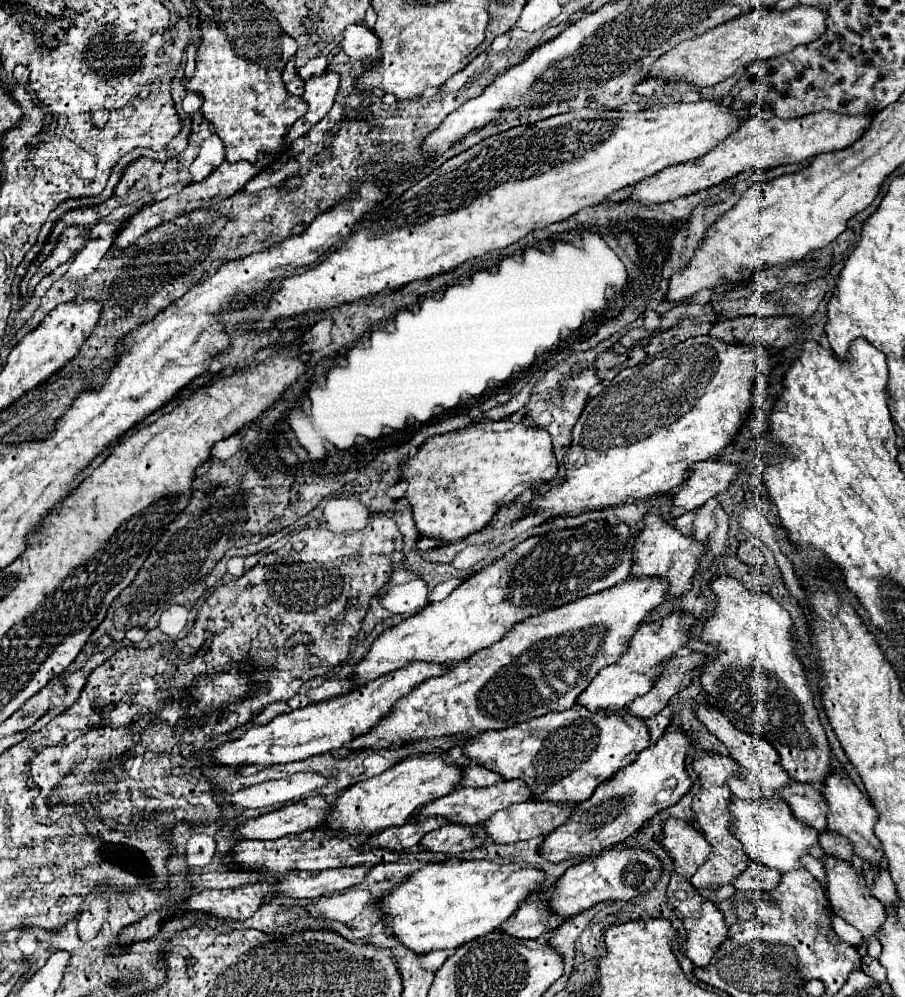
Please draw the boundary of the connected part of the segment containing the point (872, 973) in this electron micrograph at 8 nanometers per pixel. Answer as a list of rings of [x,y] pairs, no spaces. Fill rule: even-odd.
[[[863,955],[863,957],[861,957],[861,969],[863,969],[869,977],[873,977],[875,981],[885,981],[883,965],[879,965],[877,959],[873,959],[873,957],[869,957],[869,955]]]

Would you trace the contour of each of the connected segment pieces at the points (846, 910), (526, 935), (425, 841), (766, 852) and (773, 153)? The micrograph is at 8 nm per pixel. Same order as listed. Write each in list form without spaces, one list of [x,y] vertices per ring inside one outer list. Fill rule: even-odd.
[[[825,855],[823,857],[823,867],[825,867],[825,875],[827,875],[827,899],[831,903],[833,913],[839,915],[849,925],[853,925],[855,929],[859,929],[861,935],[863,935],[863,939],[875,937],[875,933],[879,931],[881,923],[885,921],[885,909],[867,891],[867,887],[865,887],[865,875],[861,871],[857,871],[853,867],[853,863],[843,861],[839,857],[833,857],[833,855]]]
[[[529,897],[527,903],[521,903],[519,911],[507,919],[507,923],[497,927],[497,931],[517,939],[539,939],[539,935],[547,931],[549,921],[553,921],[553,917],[549,915],[545,903],[541,899]]]
[[[443,825],[421,839],[423,849],[431,853],[457,855],[463,851],[473,851],[483,845],[487,835],[483,835],[481,825]]]
[[[731,797],[727,805],[731,813],[731,833],[741,841],[743,851],[753,859],[761,861],[767,867],[779,869],[781,873],[791,869],[801,869],[799,857],[809,853],[809,847],[815,845],[819,839],[819,833],[813,827],[807,827],[799,819],[795,819],[793,811],[787,807],[787,803],[781,797],[771,799],[739,799]]]
[[[819,111],[811,113],[799,119],[761,119],[761,117],[749,117],[743,121],[727,139],[717,143],[709,153],[695,161],[679,163],[673,167],[667,167],[665,171],[635,183],[629,199],[639,205],[655,205],[655,203],[667,203],[677,197],[685,197],[691,193],[697,193],[701,189],[709,189],[713,185],[719,185],[721,181],[739,175],[741,171],[749,169],[773,169],[779,165],[789,163],[801,163],[807,159],[813,159],[815,155],[839,151],[855,143],[859,135],[869,127],[871,117],[867,115],[837,115],[831,111]]]

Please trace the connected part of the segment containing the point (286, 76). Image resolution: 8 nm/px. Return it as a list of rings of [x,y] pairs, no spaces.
[[[293,59],[287,61],[285,69],[283,69],[283,81],[285,81],[285,89],[297,97],[303,95],[303,79],[297,75],[297,69],[295,69],[295,63]]]

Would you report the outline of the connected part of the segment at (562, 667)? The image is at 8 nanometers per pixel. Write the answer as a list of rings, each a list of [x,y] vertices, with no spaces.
[[[659,577],[633,579],[627,583],[615,585],[607,591],[601,591],[599,595],[587,595],[583,599],[577,599],[575,603],[547,609],[539,617],[523,619],[523,623],[515,623],[515,627],[507,631],[507,635],[503,635],[503,639],[499,639],[491,647],[485,647],[479,653],[471,655],[469,659],[449,667],[449,671],[439,677],[425,679],[409,695],[401,697],[393,705],[393,711],[389,711],[371,731],[355,737],[343,749],[365,751],[365,749],[373,749],[383,739],[389,745],[395,745],[397,741],[401,741],[401,745],[409,745],[415,741],[443,737],[443,735],[461,735],[471,731],[473,727],[481,731],[505,729],[505,727],[529,721],[533,717],[541,717],[549,711],[567,711],[575,705],[577,697],[585,691],[585,687],[593,681],[593,677],[603,667],[615,663],[619,655],[627,651],[627,645],[633,633],[637,631],[637,627],[641,625],[641,621],[647,619],[649,613],[665,599],[667,587],[669,583]]]

